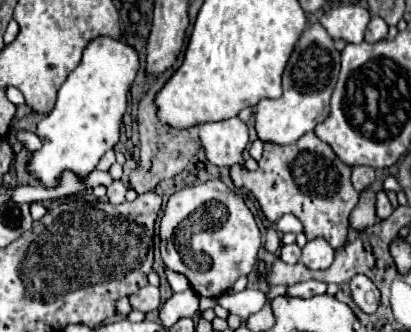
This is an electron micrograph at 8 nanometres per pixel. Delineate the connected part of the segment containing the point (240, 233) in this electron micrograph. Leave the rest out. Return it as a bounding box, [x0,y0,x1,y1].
[160,180,262,298]

